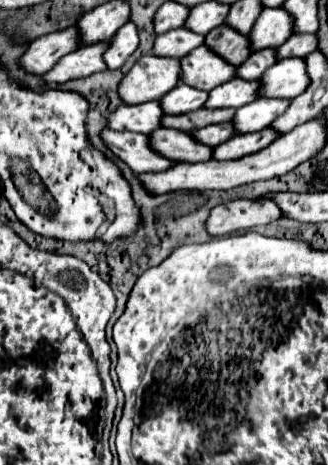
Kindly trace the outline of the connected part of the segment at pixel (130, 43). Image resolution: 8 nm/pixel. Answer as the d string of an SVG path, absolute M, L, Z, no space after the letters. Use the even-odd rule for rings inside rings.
M125 23L111 39L107 51L103 53L103 61L107 69L119 69L127 57L137 49L139 37L137 37L137 27L133 23Z

